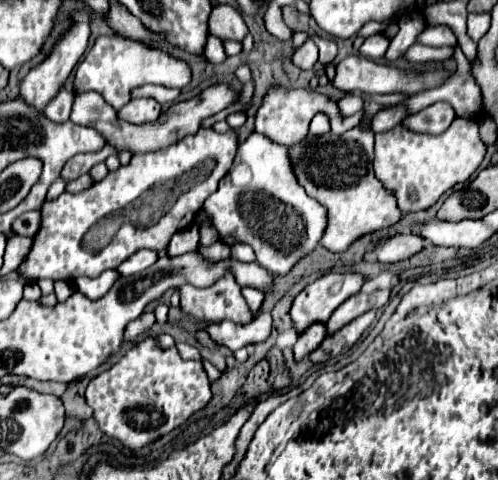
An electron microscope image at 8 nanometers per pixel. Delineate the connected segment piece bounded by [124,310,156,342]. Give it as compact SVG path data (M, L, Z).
M152 310L144 312L138 320L134 320L134 322L128 324L128 328L126 328L126 332L124 332L124 340L128 340L128 342L136 340L136 338L138 338L142 332L146 332L154 322L156 322L154 312L152 312Z

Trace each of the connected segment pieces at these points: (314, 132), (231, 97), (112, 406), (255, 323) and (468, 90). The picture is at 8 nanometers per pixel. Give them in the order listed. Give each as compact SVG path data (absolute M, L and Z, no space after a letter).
M316 114L310 122L310 136L322 136L330 132L330 122L326 120L326 114Z
M224 82L212 84L206 90L202 90L196 98L192 98L188 102L172 104L156 122L134 126L134 124L122 124L122 120L118 120L118 116L116 116L116 110L110 108L110 104L106 104L102 100L102 96L98 96L96 92L84 92L82 96L78 96L78 94L74 96L74 108L72 108L70 120L74 124L82 124L82 126L90 126L90 128L98 130L106 138L106 142L112 144L118 152L132 150L132 154L138 154L138 152L152 152L152 150L176 144L184 136L196 132L204 118L214 116L214 114L222 112L224 108L236 104L238 98L240 98L240 92L236 92L230 84L224 84Z
M156 336L136 342L110 370L92 378L86 388L86 402L94 410L94 418L100 430L110 438L118 438L126 448L142 448L158 440L176 426L184 424L194 412L202 410L210 398L212 398L210 380L202 368L202 362L182 360L176 346L160 348Z
M258 312L252 322L248 324L234 324L234 322L222 322L222 324L210 324L204 330L208 332L210 340L214 340L218 346L224 346L228 350L238 350L248 344L258 344L270 336L272 320L268 312Z
M456 48L456 62L460 62L460 68L440 86L432 90L424 90L414 94L412 98L404 100L400 106L406 106L410 112L418 112L438 100L446 100L452 104L456 116L478 120L482 114L482 92L472 76L472 66L462 54L460 48Z

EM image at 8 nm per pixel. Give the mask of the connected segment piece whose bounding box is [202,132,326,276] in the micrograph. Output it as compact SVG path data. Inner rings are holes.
M258 132L250 134L250 138L240 144L234 160L236 166L248 166L252 172L250 182L238 186L232 176L226 174L218 190L210 194L202 206L202 212L218 230L224 244L232 246L242 242L252 246L258 264L274 276L288 274L302 256L310 254L326 228L326 210L298 186L286 152L288 146L270 144L270 140Z

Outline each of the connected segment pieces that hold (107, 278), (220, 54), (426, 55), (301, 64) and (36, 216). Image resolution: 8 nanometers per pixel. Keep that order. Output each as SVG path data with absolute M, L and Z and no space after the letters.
M106 270L96 278L88 278L88 276L80 276L78 280L74 280L74 288L76 292L84 294L86 298L94 300L94 298L102 298L108 290L110 284L114 284L114 280L118 280L118 272L116 270Z
M208 36L204 56L206 56L210 62L214 62L214 64L224 62L224 60L226 60L226 54L224 54L224 46L222 46L222 42L220 42L218 38L214 38L214 36Z
M412 44L402 58L412 62L412 64L424 64L424 62L436 62L442 64L446 60L450 60L454 56L454 48L430 48L430 46L422 46L422 44Z
M306 40L294 54L292 54L292 62L300 68L300 70L310 70L318 60L318 48L312 40Z
M34 210L22 214L12 224L12 230L21 236L34 237L40 226L40 211Z

